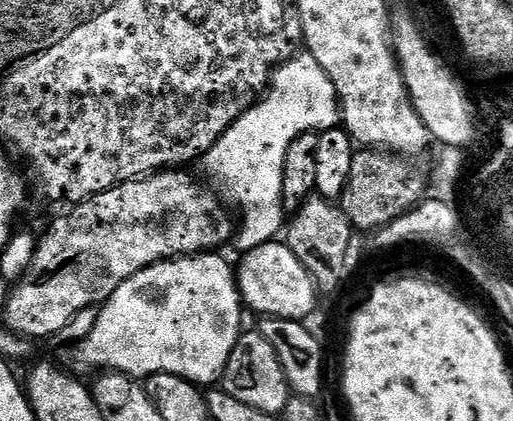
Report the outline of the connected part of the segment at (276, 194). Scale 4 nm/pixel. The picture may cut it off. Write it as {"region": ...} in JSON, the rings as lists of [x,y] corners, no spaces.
{"region":[[[300,53],[287,63],[281,62],[276,70],[272,72],[272,81],[266,94],[238,121],[230,125],[222,137],[202,156],[204,163],[204,175],[207,186],[225,204],[240,210],[240,231],[235,232],[234,243],[240,246],[241,252],[252,251],[258,245],[266,245],[277,238],[276,235],[285,230],[286,212],[284,209],[284,194],[282,193],[282,177],[284,176],[284,165],[286,153],[290,145],[299,135],[329,131],[341,122],[340,100],[336,98],[336,90],[330,81],[328,74],[314,61],[314,57],[307,53]]]}

